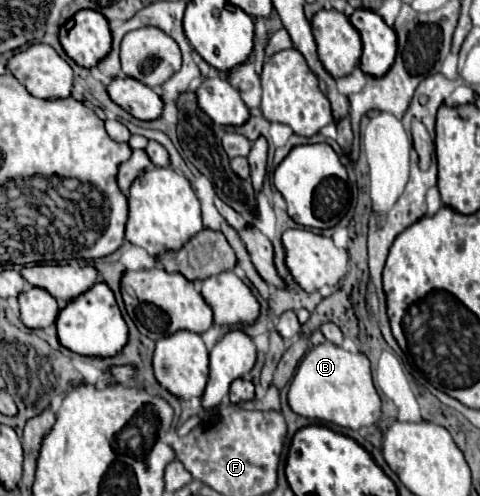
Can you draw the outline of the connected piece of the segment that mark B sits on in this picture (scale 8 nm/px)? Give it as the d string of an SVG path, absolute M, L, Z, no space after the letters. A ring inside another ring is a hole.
M331 342L315 346L299 362L289 384L289 406L305 418L333 422L353 430L373 426L381 418L381 398L373 386L367 356L361 352L351 354Z

